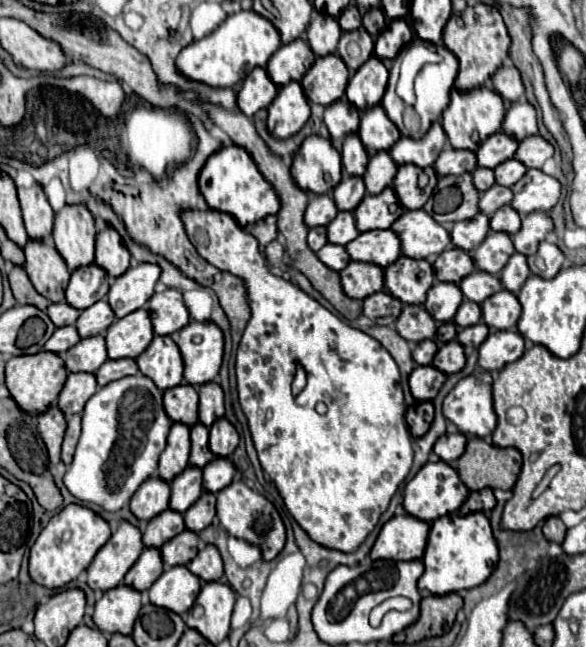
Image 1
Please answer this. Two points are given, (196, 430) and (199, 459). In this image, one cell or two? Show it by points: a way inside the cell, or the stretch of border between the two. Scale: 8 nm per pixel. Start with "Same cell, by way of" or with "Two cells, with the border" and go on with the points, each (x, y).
Same cell, by way of (198, 458)

